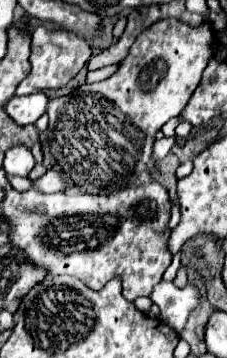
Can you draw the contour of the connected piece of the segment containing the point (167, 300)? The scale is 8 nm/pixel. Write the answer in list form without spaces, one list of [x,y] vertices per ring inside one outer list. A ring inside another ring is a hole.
[[[159,282],[153,288],[151,300],[159,306],[163,322],[169,324],[175,332],[181,332],[185,328],[191,310],[195,310],[201,302],[201,288],[193,282],[187,284],[185,288]]]

